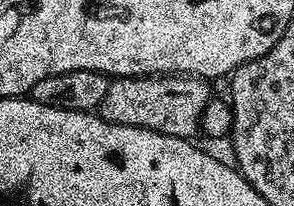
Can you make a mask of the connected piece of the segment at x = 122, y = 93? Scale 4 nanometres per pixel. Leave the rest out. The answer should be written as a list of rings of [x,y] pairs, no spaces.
[[[126,75],[111,80],[106,97],[98,108],[100,118],[131,127],[145,127],[154,133],[166,133],[170,137],[192,139],[200,131],[200,118],[210,98],[209,84],[195,75]]]

